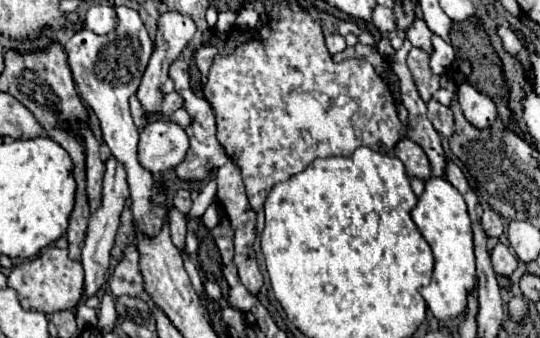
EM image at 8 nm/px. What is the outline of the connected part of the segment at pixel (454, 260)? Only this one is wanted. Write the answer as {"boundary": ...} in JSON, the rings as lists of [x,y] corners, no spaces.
{"boundary":[[[431,177],[425,183],[425,191],[417,201],[417,207],[411,211],[411,217],[431,245],[435,255],[435,271],[433,279],[427,287],[421,289],[421,295],[433,313],[435,319],[445,321],[461,315],[467,309],[469,295],[477,289],[477,271],[475,271],[475,255],[473,255],[473,231],[471,219],[467,213],[467,205],[461,193],[443,177]]]}

